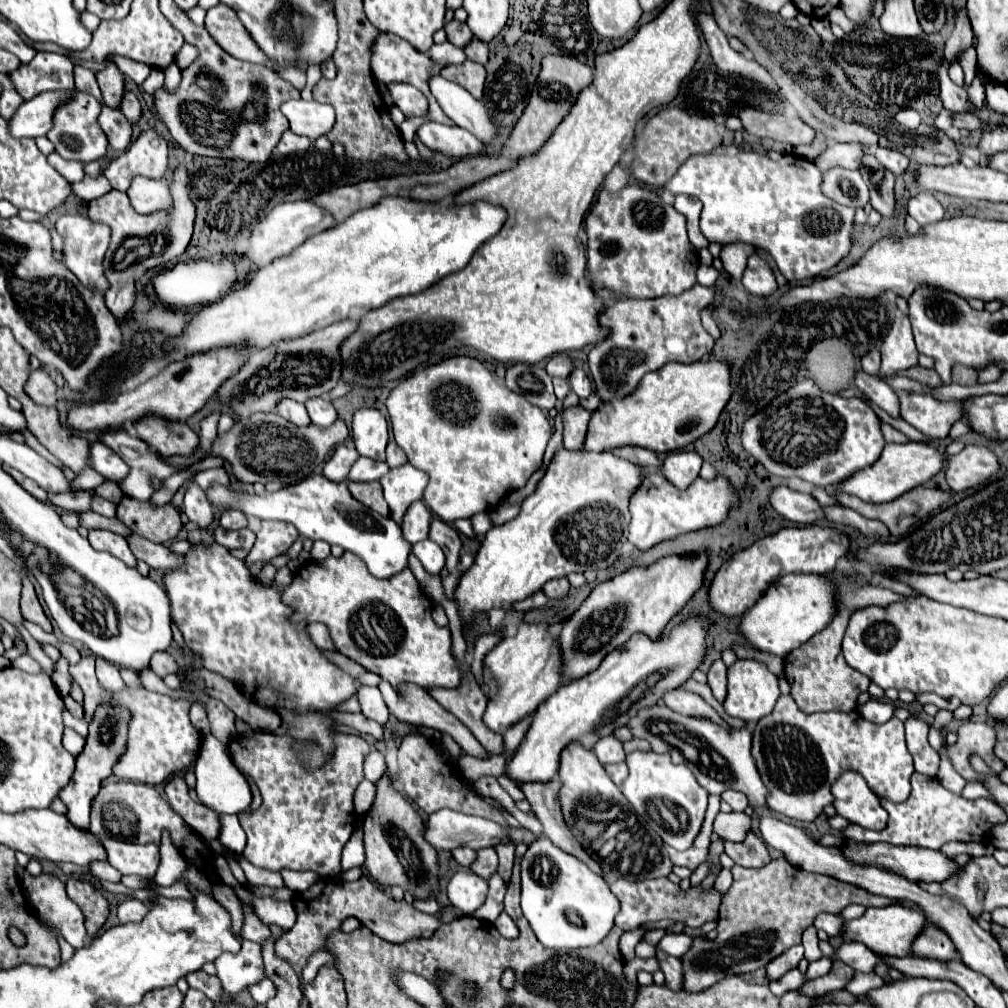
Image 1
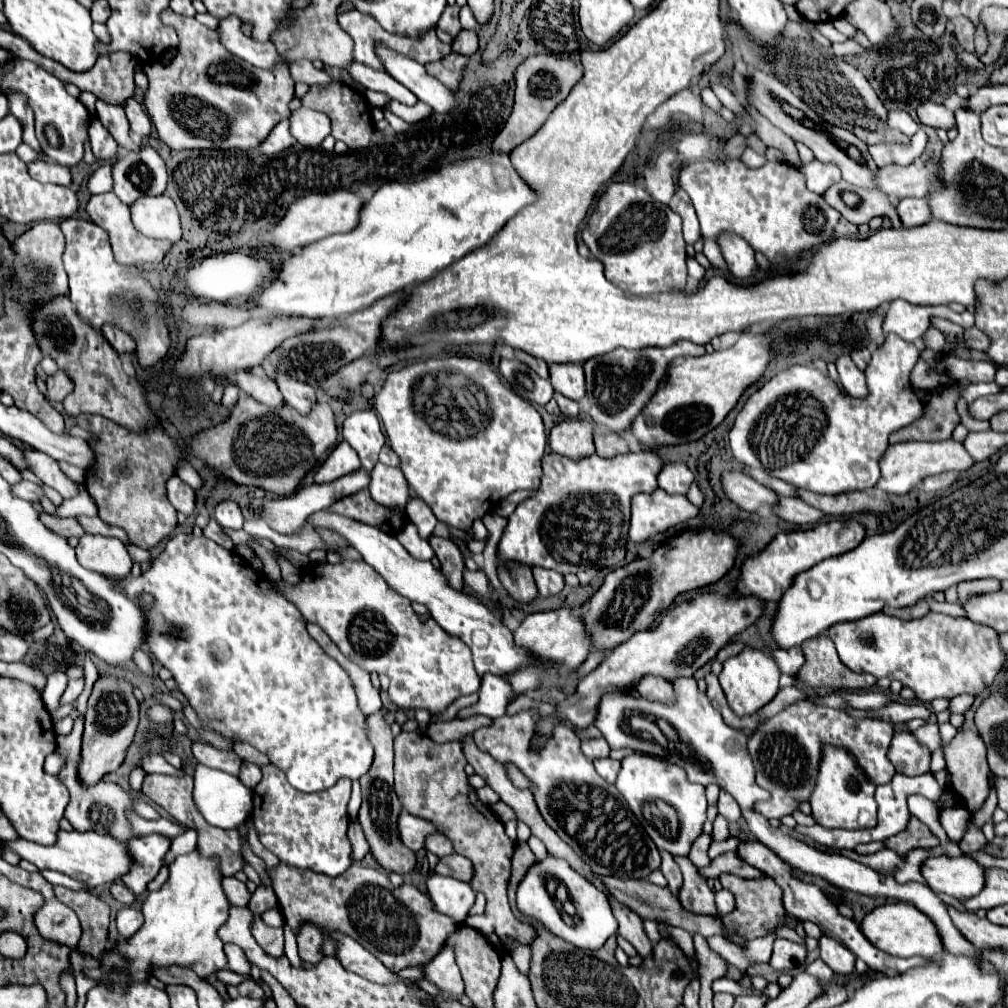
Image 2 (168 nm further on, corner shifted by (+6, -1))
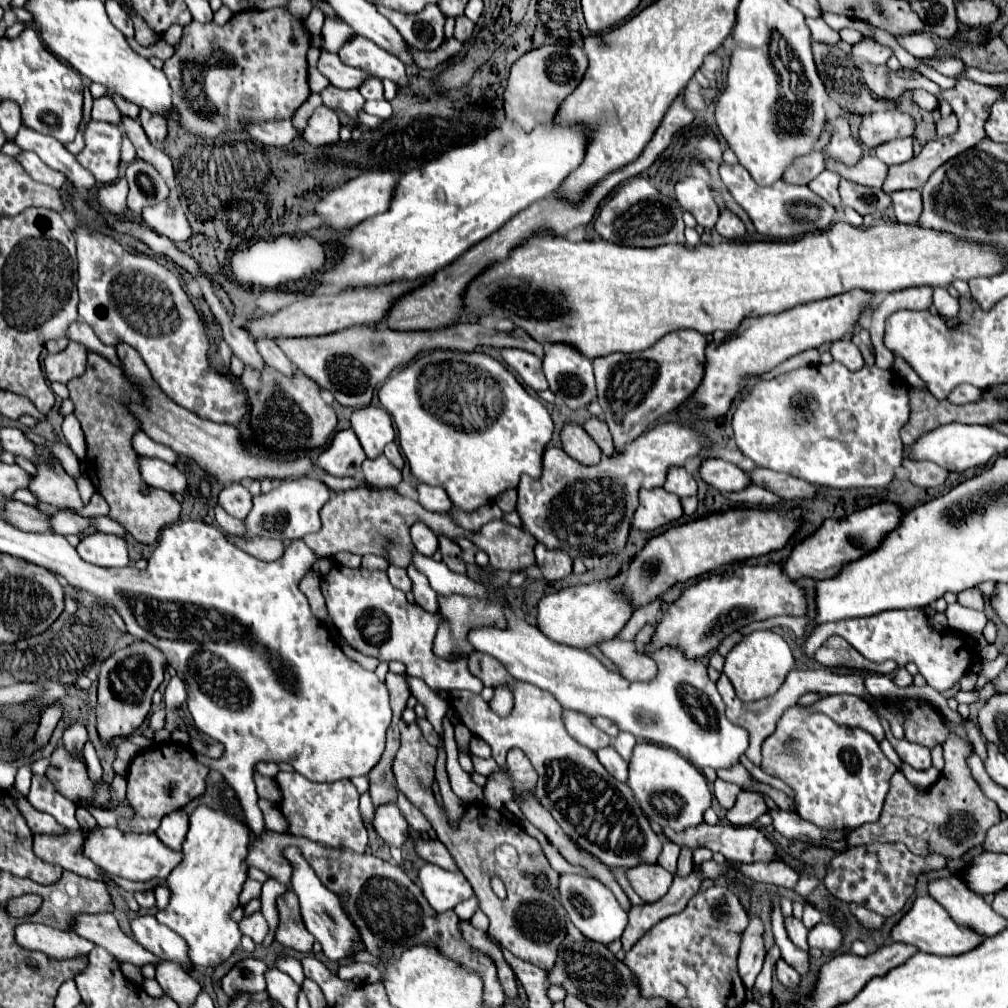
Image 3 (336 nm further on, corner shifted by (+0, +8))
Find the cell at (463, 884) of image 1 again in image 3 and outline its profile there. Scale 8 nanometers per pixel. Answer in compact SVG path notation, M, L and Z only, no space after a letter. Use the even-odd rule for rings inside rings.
M425 864L419 868L421 890L435 912L453 910L459 902L473 896L473 888L467 878L457 870L449 872L435 864Z

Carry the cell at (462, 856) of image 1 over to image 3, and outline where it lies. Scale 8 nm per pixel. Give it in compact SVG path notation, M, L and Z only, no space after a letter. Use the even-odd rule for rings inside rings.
M399 794L399 800L397 800L397 806L399 806L399 810L403 810L403 816L407 818L407 822L409 822L409 826L415 830L415 832L419 832L419 834L427 834L429 830L431 830L431 824L429 824L429 820L403 796L403 794Z

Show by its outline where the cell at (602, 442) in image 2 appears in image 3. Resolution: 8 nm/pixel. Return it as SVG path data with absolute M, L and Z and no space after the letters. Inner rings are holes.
M589 418L583 428L587 430L587 434L597 442L597 446L603 450L605 456L611 456L615 452L615 444L613 444L613 438L611 438L611 432L607 428L607 424L599 418Z

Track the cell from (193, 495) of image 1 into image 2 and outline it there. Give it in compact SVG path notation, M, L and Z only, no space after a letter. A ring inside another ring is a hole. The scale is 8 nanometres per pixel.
M173 475L167 483L165 483L165 489L167 489L167 499L171 501L171 505L183 513L183 515L191 515L193 509L195 509L195 491L185 485L177 475Z

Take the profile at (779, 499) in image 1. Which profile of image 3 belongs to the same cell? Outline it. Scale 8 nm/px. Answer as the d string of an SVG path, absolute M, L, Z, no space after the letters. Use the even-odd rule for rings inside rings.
M707 458L701 462L701 478L723 494L741 492L751 484L747 472L743 472L739 466L731 462L717 460L717 458Z

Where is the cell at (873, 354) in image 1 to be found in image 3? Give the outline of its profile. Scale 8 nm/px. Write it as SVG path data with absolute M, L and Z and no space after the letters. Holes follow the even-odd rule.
M859 330L853 334L853 344L861 350L863 358L865 358L865 364L875 364L875 352L873 352L873 344L869 340L869 332L867 330Z

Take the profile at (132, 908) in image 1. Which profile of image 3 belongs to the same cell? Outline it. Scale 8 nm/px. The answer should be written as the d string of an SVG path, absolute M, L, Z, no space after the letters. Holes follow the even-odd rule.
M139 914L131 920L131 930L135 940L141 946L147 946L153 954L159 954L165 960L171 962L187 962L187 942L157 922L155 916L151 914Z

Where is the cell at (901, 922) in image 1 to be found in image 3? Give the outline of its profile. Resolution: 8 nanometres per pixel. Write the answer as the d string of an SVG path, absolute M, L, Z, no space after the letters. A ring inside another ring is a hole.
M919 896L919 898L915 898L911 910L891 928L891 940L913 944L921 952L951 956L951 954L963 954L963 952L975 948L983 940L983 936L975 934L967 928L959 928L953 922L953 918L947 914L947 910L943 906L939 906L931 896Z

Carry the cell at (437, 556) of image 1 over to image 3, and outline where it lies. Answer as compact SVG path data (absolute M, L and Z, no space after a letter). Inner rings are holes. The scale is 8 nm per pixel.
M413 524L411 526L411 540L413 540L413 546L421 554L433 556L433 552L437 550L437 536L425 524Z

